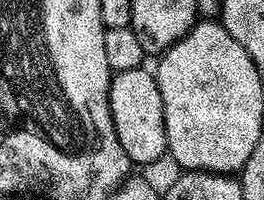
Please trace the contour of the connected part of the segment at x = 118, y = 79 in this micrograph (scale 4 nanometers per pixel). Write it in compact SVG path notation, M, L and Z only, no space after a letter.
M138 66L129 72L112 73L109 88L109 108L113 116L113 128L121 148L131 157L132 163L147 166L167 154L165 136L165 112L161 104L161 92L150 69Z

